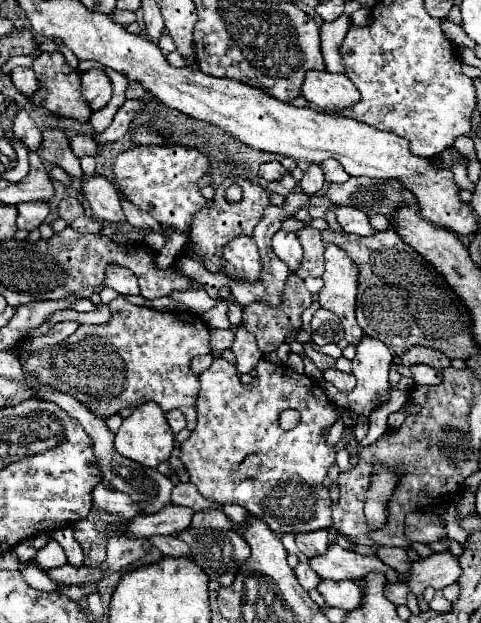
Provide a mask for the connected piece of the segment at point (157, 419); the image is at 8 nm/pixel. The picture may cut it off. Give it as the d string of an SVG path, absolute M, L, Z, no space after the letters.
M150 401L138 405L132 411L132 415L128 415L122 421L116 433L116 451L146 467L158 467L172 455L172 449L174 449L174 433L164 417L164 411L160 409L160 405L152 405Z

